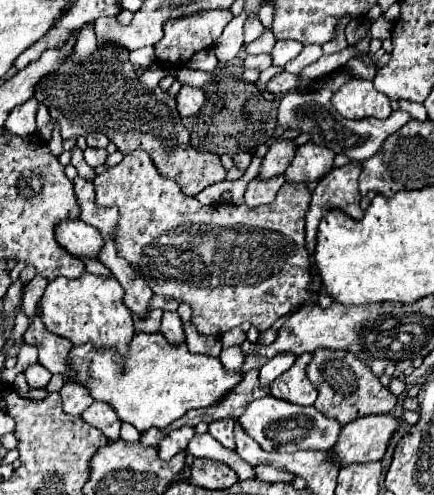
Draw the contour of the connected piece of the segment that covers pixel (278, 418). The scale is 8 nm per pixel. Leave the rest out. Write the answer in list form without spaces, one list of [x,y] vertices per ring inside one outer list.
[[[264,396],[254,400],[246,412],[238,418],[242,428],[268,452],[298,452],[298,450],[330,450],[340,434],[340,424],[324,414],[318,414],[314,406],[298,406],[290,402],[282,402],[274,396]]]

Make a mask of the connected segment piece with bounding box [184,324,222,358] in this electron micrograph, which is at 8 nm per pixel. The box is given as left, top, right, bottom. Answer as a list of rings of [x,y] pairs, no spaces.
[[[184,324],[184,332],[188,336],[188,350],[192,354],[206,354],[206,356],[214,356],[218,358],[220,352],[222,352],[222,342],[220,338],[212,338],[212,336],[202,336],[194,330],[192,324]]]

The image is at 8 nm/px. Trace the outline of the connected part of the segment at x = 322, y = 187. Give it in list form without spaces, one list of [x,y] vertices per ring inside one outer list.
[[[350,162],[346,166],[334,168],[330,174],[318,182],[316,190],[312,192],[312,202],[306,212],[306,248],[312,254],[316,244],[316,230],[322,214],[332,208],[340,208],[354,220],[364,216],[360,208],[360,190],[358,190],[358,176],[360,176],[360,162]]]

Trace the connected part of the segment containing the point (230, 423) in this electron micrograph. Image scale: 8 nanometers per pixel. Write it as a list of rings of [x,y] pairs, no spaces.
[[[218,420],[218,422],[210,422],[210,434],[226,448],[234,450],[234,436],[232,436],[232,428],[234,428],[234,420]]]

